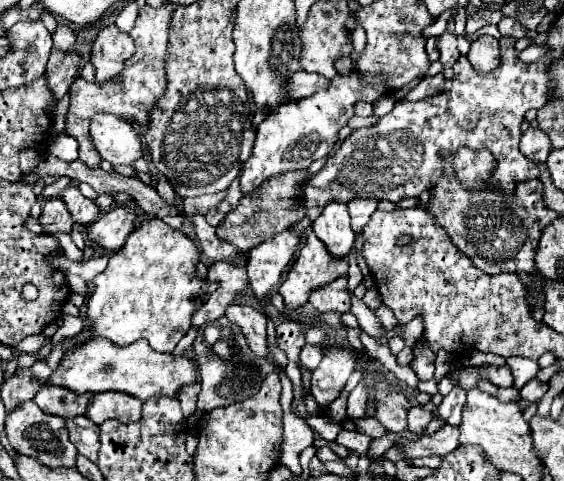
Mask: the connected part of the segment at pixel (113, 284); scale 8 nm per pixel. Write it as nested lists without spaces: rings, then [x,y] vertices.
[[[160,219],[142,221],[126,245],[110,257],[108,267],[94,279],[94,293],[88,299],[86,317],[92,323],[92,337],[134,343],[148,339],[160,353],[172,353],[192,325],[192,313],[202,303],[204,281],[196,277],[198,247],[178,229]]]

